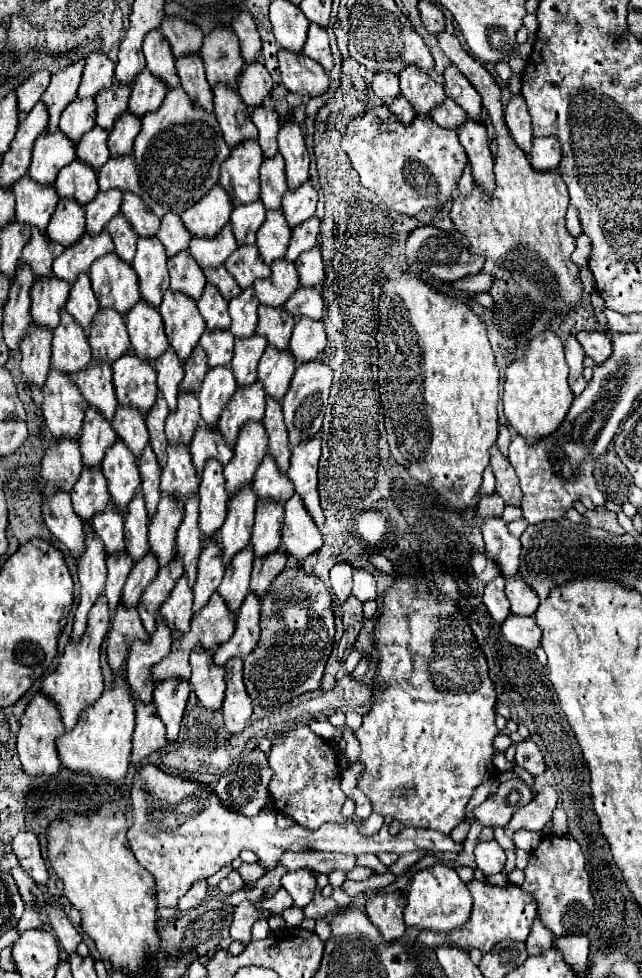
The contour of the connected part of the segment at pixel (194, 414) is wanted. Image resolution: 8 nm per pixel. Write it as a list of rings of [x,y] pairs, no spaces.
[[[179,393],[177,411],[171,411],[165,421],[165,433],[169,443],[189,443],[199,427],[199,401],[195,393]]]

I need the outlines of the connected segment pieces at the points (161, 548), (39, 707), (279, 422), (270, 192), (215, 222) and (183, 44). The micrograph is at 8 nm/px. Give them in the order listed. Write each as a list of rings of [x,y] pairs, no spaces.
[[[161,493],[161,501],[155,517],[149,521],[149,545],[159,559],[159,565],[175,559],[175,533],[183,521],[183,505],[179,499]]]
[[[41,691],[33,695],[33,699],[29,701],[23,717],[21,717],[21,729],[17,735],[17,751],[19,751],[19,759],[23,769],[29,775],[53,775],[59,771],[61,761],[55,749],[55,737],[59,737],[59,733],[63,733],[63,721],[61,721],[61,713],[55,705],[55,701],[51,701],[51,697],[43,695]]]
[[[267,395],[263,425],[265,425],[267,433],[269,433],[269,453],[275,457],[279,469],[287,471],[289,469],[291,449],[289,449],[287,427],[285,427],[285,421],[283,421],[283,409],[281,409],[281,403],[277,399],[269,397],[269,395]]]
[[[277,153],[275,157],[263,159],[261,165],[261,201],[265,209],[279,209],[285,191],[287,191],[285,161]]]
[[[215,185],[201,201],[191,209],[181,213],[181,219],[191,235],[195,237],[213,237],[219,229],[229,223],[233,211],[233,199],[225,193],[221,185]]]
[[[167,17],[161,23],[161,33],[171,43],[173,55],[181,57],[187,53],[199,53],[203,43],[203,33],[197,25],[183,21],[179,17]]]

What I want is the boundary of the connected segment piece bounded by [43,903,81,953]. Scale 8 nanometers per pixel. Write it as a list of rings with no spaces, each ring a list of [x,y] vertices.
[[[51,903],[43,905],[43,911],[45,911],[45,915],[49,917],[49,925],[53,927],[53,931],[55,931],[55,935],[57,935],[59,943],[63,945],[63,949],[65,949],[67,953],[77,951],[77,945],[81,943],[81,935],[79,935],[77,929],[71,925],[67,913],[65,913],[61,907],[55,907],[55,905],[51,905]]]

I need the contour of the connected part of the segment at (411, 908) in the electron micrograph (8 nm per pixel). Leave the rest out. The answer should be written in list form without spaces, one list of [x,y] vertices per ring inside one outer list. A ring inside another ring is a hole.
[[[435,863],[427,869],[413,873],[411,885],[407,891],[407,907],[403,911],[403,917],[405,917],[407,925],[419,927],[419,929],[451,931],[451,929],[463,925],[463,921],[467,921],[467,917],[471,913],[471,905],[473,905],[473,897],[471,897],[467,885],[455,873],[455,869],[451,869],[443,863]]]

